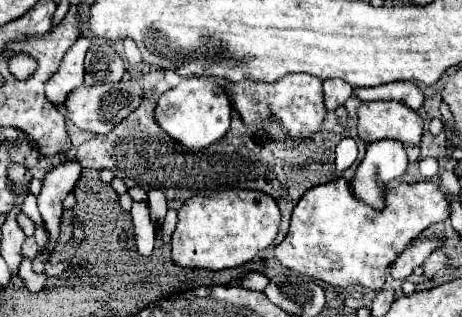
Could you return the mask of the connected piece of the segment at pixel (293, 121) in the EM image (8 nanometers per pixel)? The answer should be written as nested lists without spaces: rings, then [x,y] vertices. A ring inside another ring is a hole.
[[[287,73],[275,83],[261,83],[253,79],[245,79],[241,83],[225,83],[225,93],[231,101],[231,107],[239,113],[245,125],[263,125],[263,117],[271,115],[281,131],[291,139],[305,139],[321,131],[321,125],[327,115],[327,107],[323,103],[323,81],[319,77],[307,73]],[[257,103],[265,103],[265,113],[257,109]]]

